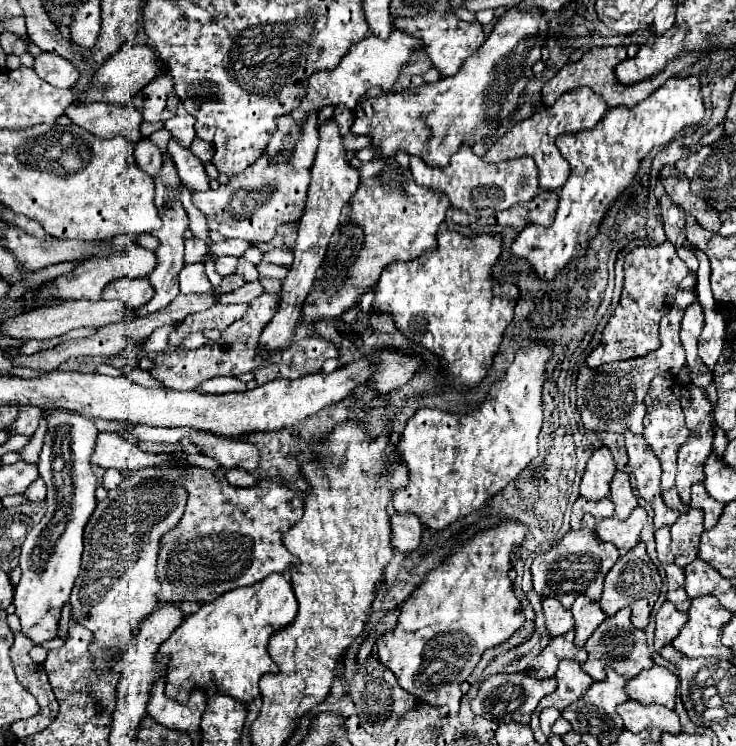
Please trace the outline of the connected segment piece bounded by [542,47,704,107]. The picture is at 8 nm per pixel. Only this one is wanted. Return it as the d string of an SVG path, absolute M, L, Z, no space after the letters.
M594 47L594 49L588 49L588 51L582 55L580 61L576 61L576 63L566 63L566 65L542 87L542 103L550 107L550 105L554 105L554 101L556 101L562 93L586 85L586 87L590 87L594 93L602 95L602 99L606 101L608 107L636 107L636 103L644 101L644 99L646 99L648 95L652 95L662 83L666 83L666 79L674 77L674 75L680 73L686 65L692 65L692 63L700 61L702 57L704 57L704 55L702 55L700 51L694 51L694 55L692 55L692 53L690 53L690 55L684 53L684 55L680 55L678 59L674 59L674 63L670 63L666 71L662 71L662 73L658 73L658 75L642 81L642 83L638 83L638 85L620 85L620 83L616 81L616 77L614 77L614 69L616 69L616 65L618 65L618 47Z

